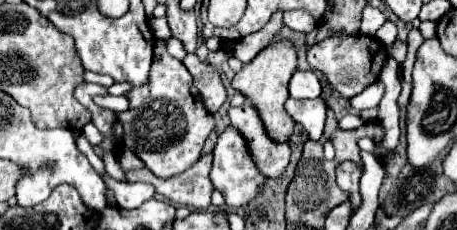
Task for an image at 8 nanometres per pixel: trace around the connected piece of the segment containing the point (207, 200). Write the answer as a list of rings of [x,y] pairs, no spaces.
[[[205,155],[189,171],[185,171],[177,177],[161,179],[161,177],[153,175],[149,169],[127,171],[125,177],[127,177],[127,181],[151,183],[159,191],[159,195],[163,195],[169,201],[175,201],[179,205],[207,209],[211,205],[211,193],[213,193],[209,171],[211,171],[211,155]]]

